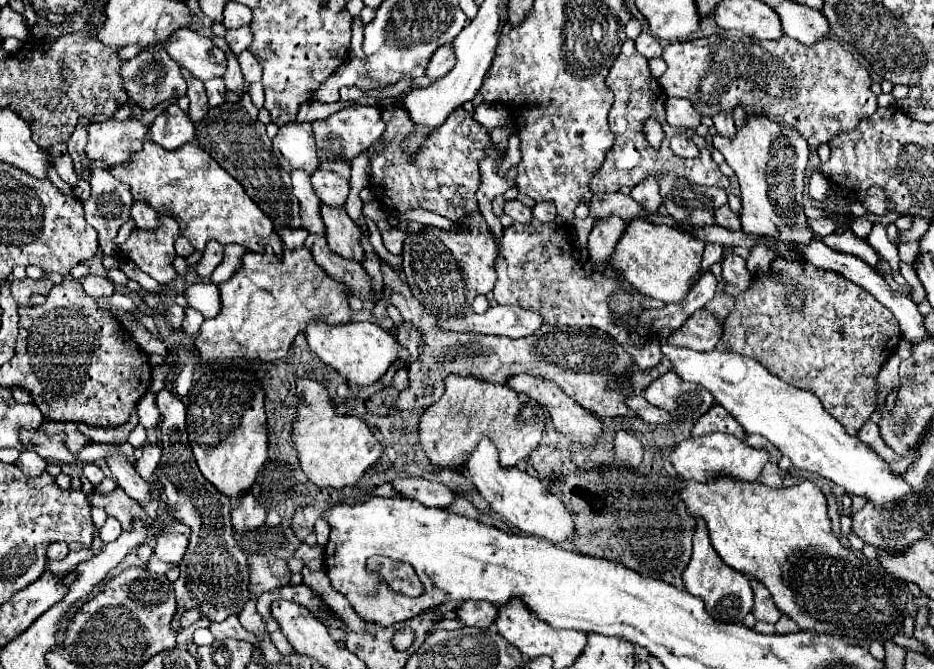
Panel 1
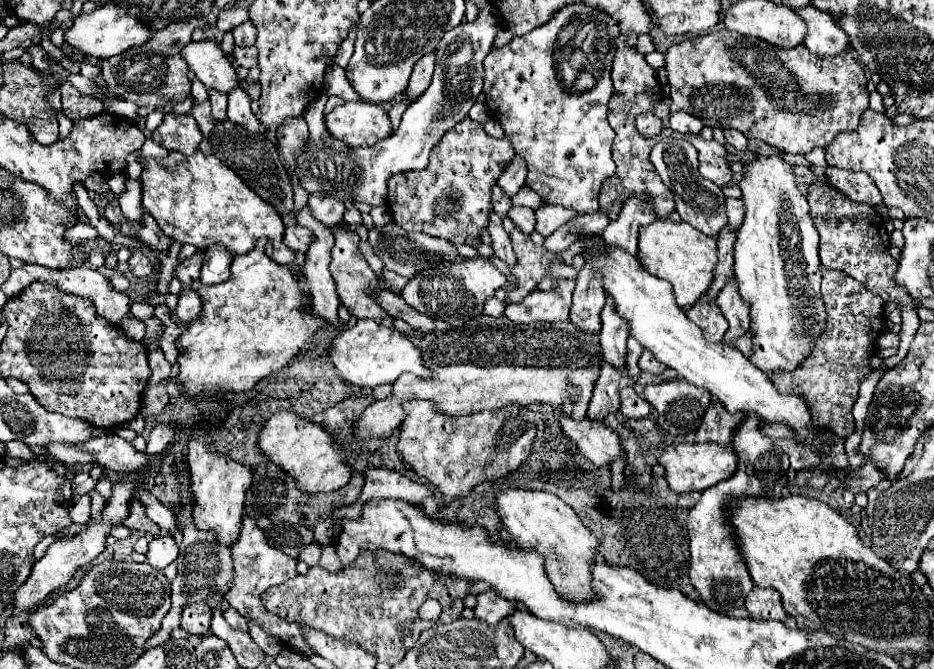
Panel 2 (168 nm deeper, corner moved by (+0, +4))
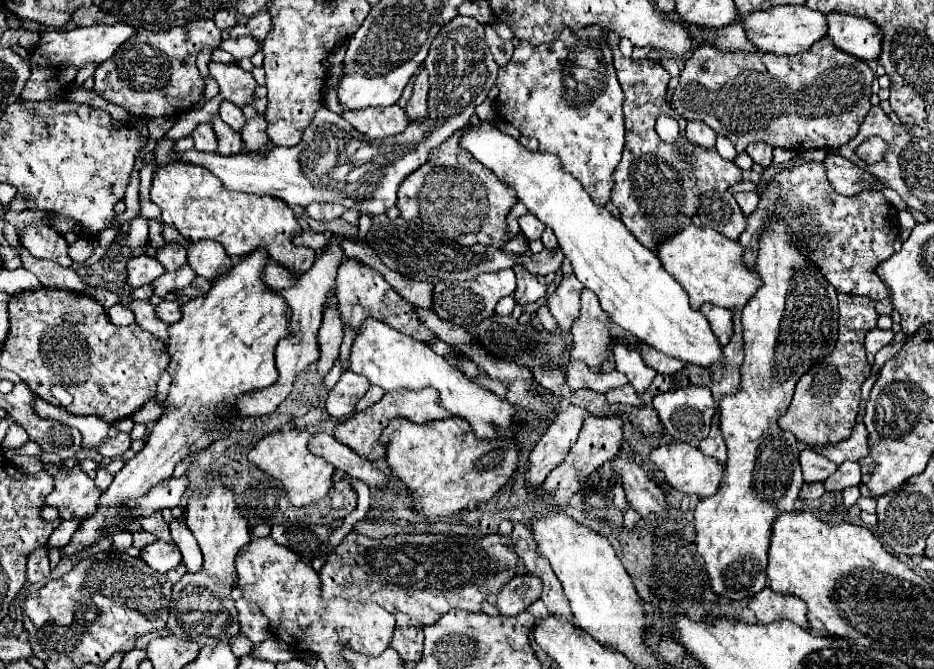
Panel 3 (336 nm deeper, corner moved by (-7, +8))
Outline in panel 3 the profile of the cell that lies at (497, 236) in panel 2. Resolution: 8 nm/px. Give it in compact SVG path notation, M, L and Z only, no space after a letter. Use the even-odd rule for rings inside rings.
M514 266L514 272L516 272L516 280L518 280L518 286L514 292L516 304L526 306L526 304L532 304L546 296L546 286L540 284L534 276L530 276L522 266Z

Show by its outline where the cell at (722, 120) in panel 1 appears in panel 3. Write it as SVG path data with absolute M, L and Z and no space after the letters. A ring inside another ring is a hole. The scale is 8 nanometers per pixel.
M754 142L746 148L746 154L760 166L768 168L772 164L772 146L764 144L764 142Z

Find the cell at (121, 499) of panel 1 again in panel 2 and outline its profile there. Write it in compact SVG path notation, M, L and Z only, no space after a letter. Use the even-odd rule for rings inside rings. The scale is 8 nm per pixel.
M137 500L131 502L129 516L123 522L123 526L127 526L129 530L141 530L141 532L147 532L147 534L153 534L153 536L159 536L161 534L159 526L155 522L149 522L149 518L145 516L145 508Z

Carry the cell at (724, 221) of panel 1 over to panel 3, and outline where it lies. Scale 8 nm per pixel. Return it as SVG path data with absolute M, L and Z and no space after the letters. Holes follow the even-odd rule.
M738 192L738 194L734 194L734 198L736 198L738 206L742 208L744 216L750 216L750 214L756 210L758 200L760 200L756 192Z

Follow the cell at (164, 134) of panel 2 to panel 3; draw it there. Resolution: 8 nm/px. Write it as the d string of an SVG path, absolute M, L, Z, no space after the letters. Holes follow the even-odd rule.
M210 124L196 126L196 130L192 132L192 138L196 142L196 150L216 152L216 148L218 148L218 140L216 140L216 134L214 134L214 130L212 130Z

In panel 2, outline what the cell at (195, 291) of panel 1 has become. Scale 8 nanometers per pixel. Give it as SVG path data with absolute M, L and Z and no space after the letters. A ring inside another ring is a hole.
M187 286L181 290L179 294L179 304L177 304L177 318L181 320L181 324L185 322L193 322L203 310L203 302L201 302L201 296L195 288Z

